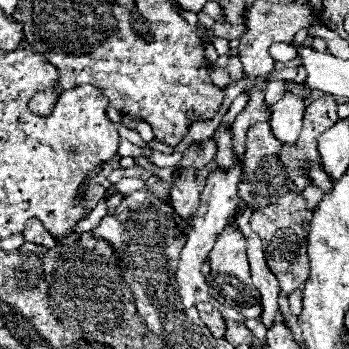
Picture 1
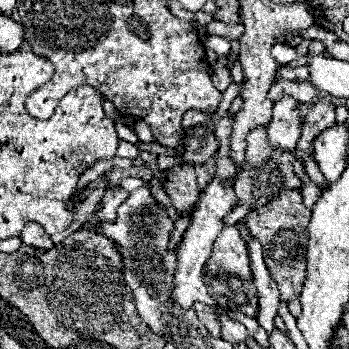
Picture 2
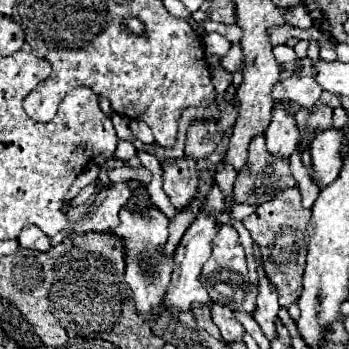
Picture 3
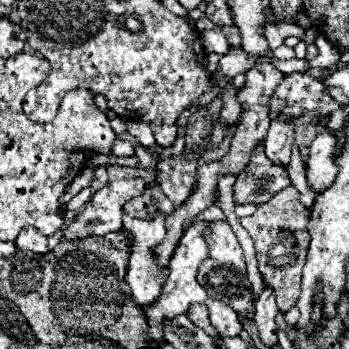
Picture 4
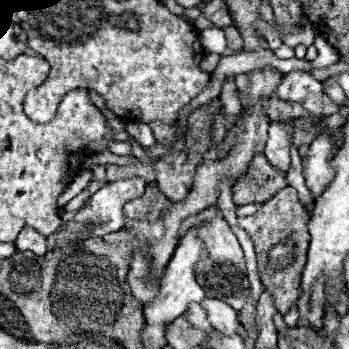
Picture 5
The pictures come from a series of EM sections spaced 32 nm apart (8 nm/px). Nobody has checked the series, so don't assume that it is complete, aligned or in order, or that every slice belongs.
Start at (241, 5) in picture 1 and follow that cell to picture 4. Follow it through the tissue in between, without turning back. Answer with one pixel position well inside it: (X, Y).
(218, 11)

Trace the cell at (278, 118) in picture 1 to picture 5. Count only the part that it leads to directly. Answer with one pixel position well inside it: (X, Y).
(277, 152)

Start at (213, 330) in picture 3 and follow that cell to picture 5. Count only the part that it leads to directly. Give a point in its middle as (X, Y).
(195, 316)

